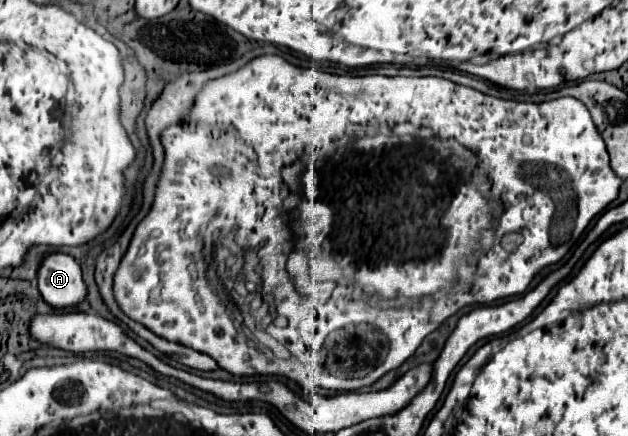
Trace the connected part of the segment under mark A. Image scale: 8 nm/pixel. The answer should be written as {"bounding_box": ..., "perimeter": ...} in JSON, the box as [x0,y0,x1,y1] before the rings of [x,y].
{"bounding_box":[39,254,87,308],"perimeter":[[[49,254],[39,268],[39,292],[53,308],[73,308],[87,300],[81,266],[69,254]]]}

